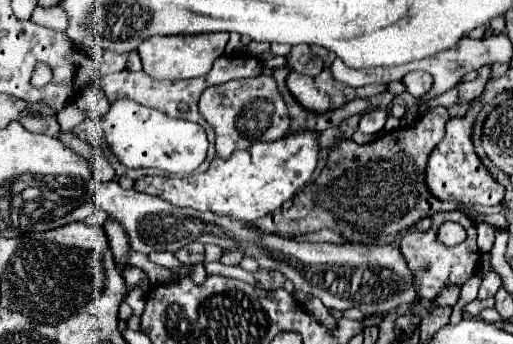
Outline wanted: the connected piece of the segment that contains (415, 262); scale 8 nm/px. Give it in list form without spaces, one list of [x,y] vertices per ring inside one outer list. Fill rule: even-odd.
[[[446,211],[446,213],[438,213],[438,215],[432,215],[432,225],[428,231],[420,231],[420,233],[412,233],[412,235],[406,235],[400,249],[402,249],[402,255],[406,257],[408,261],[408,267],[410,271],[414,271],[414,283],[418,283],[418,299],[426,301],[426,303],[434,303],[436,297],[440,295],[440,291],[444,287],[462,287],[470,277],[476,275],[478,271],[478,265],[480,265],[480,249],[476,247],[476,223],[466,217],[464,213],[460,211]],[[444,221],[456,221],[460,223],[466,231],[468,231],[468,237],[464,243],[460,243],[458,247],[444,247],[440,243],[436,243],[436,231],[440,227],[440,223]]]

